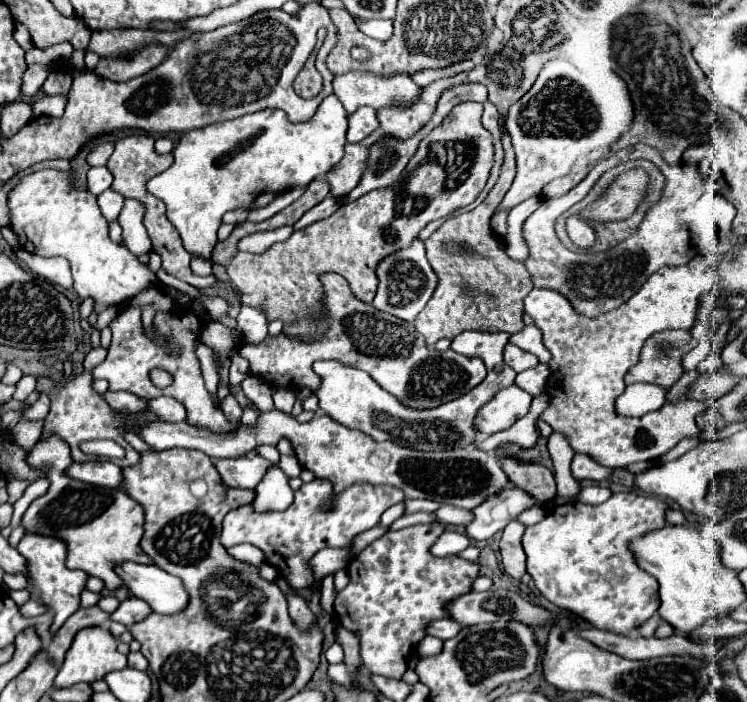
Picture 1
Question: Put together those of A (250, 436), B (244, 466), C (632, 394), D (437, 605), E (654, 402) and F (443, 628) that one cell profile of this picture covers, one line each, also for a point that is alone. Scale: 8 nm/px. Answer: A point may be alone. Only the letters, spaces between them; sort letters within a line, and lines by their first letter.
A
B
C E
D
F

